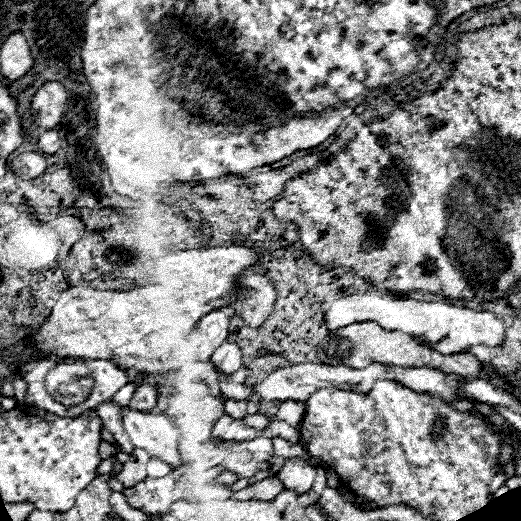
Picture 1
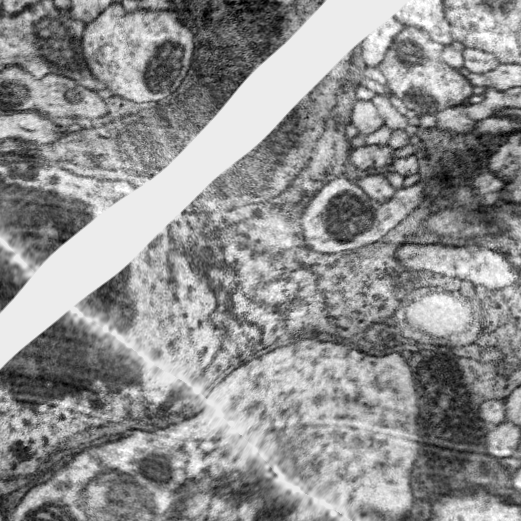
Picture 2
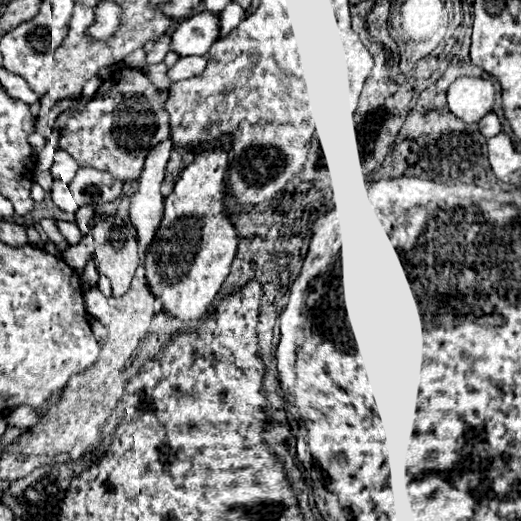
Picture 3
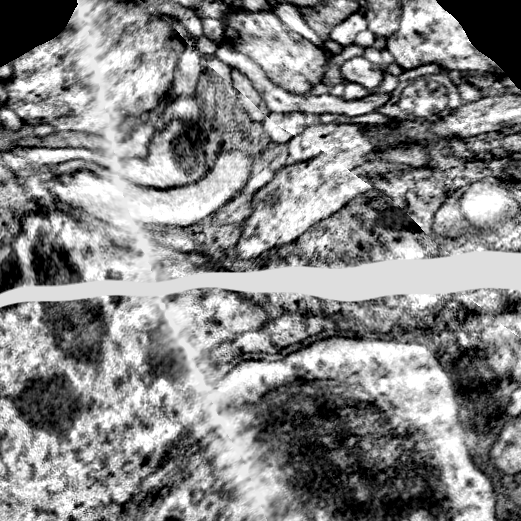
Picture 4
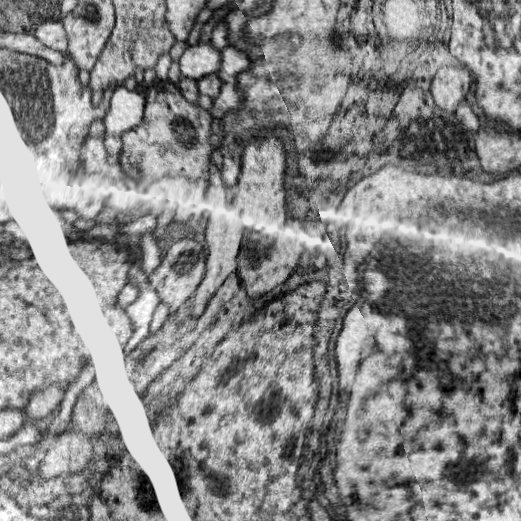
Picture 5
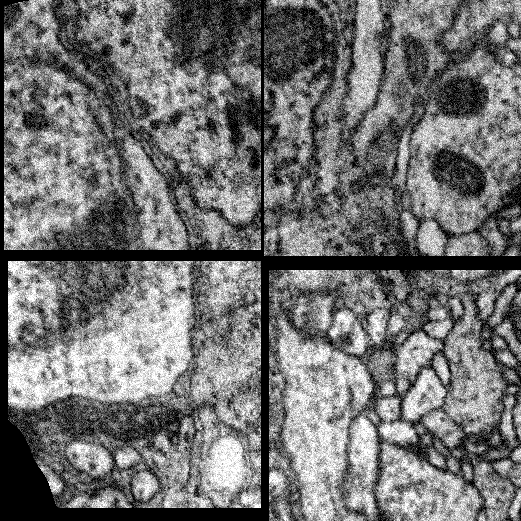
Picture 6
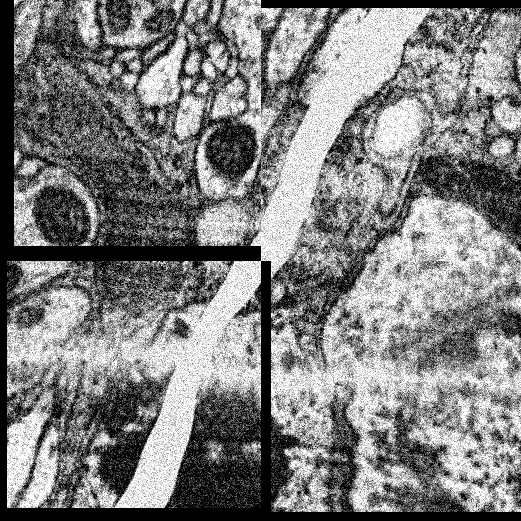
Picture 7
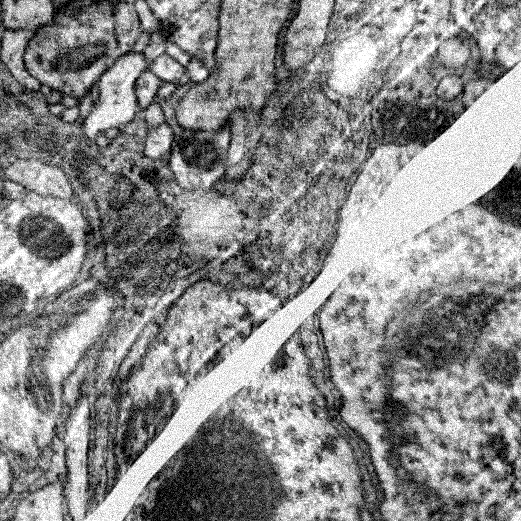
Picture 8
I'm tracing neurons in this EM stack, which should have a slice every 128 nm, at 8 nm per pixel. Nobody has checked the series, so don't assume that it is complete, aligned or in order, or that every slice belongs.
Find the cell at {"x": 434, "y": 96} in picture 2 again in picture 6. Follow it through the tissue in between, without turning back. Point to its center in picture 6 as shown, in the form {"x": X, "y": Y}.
{"x": 474, "y": 400}

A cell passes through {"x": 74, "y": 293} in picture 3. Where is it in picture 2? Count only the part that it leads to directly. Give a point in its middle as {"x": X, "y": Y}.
{"x": 140, "y": 60}

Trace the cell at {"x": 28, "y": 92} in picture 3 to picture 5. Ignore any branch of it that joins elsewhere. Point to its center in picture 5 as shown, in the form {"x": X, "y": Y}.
{"x": 21, "y": 43}

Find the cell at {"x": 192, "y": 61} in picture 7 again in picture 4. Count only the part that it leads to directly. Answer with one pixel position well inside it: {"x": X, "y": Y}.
{"x": 289, "y": 60}

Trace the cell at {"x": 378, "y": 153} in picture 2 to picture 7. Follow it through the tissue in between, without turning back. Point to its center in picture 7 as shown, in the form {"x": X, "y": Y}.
{"x": 189, "y": 120}

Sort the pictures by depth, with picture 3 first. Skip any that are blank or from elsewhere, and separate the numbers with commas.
3, 5, 4, 1, 6, 8, 7, 2

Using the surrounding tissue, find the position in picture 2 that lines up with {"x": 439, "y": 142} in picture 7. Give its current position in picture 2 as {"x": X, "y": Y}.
{"x": 463, "y": 360}

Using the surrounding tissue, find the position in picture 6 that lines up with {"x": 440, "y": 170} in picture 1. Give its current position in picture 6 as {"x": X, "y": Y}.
{"x": 215, "y": 68}

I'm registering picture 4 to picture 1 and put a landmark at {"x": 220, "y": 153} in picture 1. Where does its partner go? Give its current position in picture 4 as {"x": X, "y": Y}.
{"x": 318, "y": 372}

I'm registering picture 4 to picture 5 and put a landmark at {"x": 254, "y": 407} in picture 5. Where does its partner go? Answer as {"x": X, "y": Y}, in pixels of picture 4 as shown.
{"x": 162, "y": 347}

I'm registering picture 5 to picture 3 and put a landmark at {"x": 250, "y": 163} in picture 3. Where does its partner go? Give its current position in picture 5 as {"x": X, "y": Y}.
{"x": 289, "y": 183}

